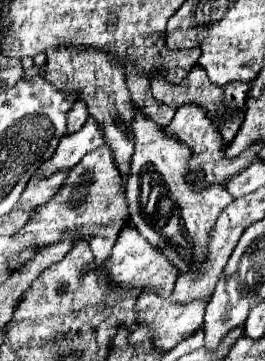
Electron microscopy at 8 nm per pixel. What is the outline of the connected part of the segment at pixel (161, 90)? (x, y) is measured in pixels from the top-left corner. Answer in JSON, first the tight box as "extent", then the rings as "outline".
{"extent":[151,64,249,144],"outline":[[[197,64],[197,66],[191,68],[191,72],[179,84],[169,84],[167,76],[163,72],[157,72],[151,78],[151,90],[155,92],[157,100],[163,100],[171,108],[179,108],[181,104],[189,104],[189,102],[207,108],[207,114],[211,116],[211,122],[223,134],[223,142],[229,144],[235,138],[235,134],[237,134],[237,130],[239,130],[241,122],[243,122],[243,116],[245,116],[245,96],[249,92],[249,84],[247,82],[231,82],[227,86],[213,86],[213,82],[207,78],[203,68]]]}

